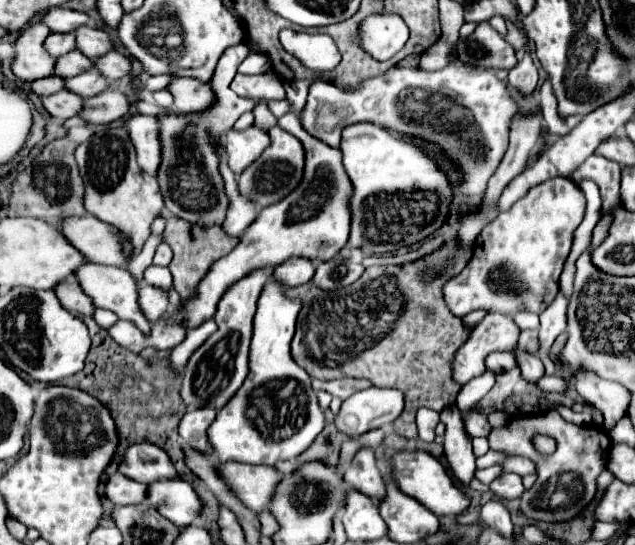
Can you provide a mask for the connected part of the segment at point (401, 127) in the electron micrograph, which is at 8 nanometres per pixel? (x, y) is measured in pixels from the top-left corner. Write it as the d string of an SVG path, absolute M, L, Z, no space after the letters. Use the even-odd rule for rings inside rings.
M455 46L449 54L449 64L437 72L425 72L419 68L391 68L385 74L369 78L349 90L331 82L311 84L307 104L301 110L301 124L311 136L331 148L339 148L339 136L345 126L363 120L399 134L437 142L463 170L463 194L469 198L479 198L483 196L487 180L493 176L503 152L507 150L509 122L515 112L517 106L513 104L505 84L491 70L461 62ZM417 90L425 92L429 98L441 98L435 102L439 108L425 110L423 100L415 96Z

